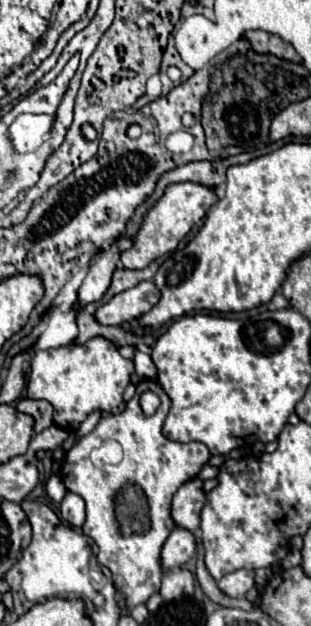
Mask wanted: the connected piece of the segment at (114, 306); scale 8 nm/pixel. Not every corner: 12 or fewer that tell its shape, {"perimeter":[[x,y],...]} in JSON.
{"perimeter":[[141,281],[103,303],[95,319],[121,325],[157,303],[153,281]]}

